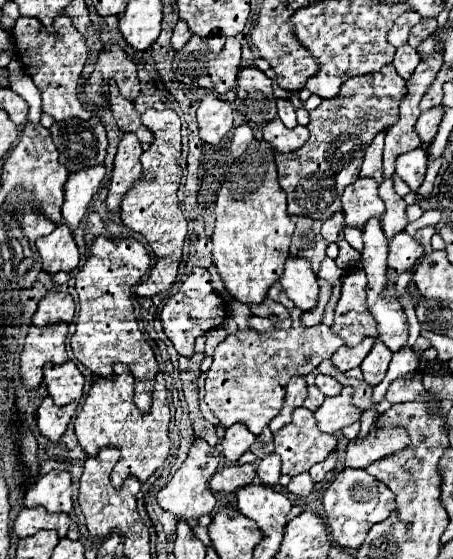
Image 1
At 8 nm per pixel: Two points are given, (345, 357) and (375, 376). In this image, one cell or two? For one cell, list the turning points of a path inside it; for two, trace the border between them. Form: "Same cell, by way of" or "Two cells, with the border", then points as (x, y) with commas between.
Two cells, with the border (360, 367), (360, 364), (362, 364), (364, 358), (368, 356), (370, 350), (372, 350), (372, 348), (374, 347), (374, 344), (377, 342), (377, 339)

